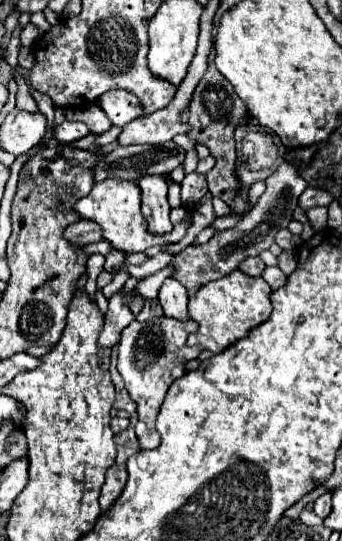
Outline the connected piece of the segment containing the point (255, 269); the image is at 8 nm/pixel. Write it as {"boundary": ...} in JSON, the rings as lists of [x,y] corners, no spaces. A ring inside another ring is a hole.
{"boundary":[[[250,256],[250,258],[246,258],[238,268],[244,272],[244,274],[248,274],[248,276],[260,276],[262,274],[262,270],[264,270],[264,262],[258,258],[258,256]]]}

